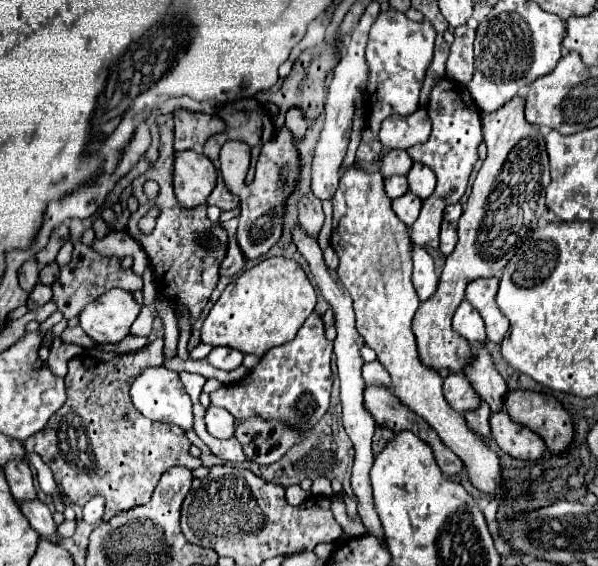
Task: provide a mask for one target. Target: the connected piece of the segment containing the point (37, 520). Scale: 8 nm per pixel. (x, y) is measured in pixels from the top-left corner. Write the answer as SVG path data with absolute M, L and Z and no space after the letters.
M33 500L33 504L21 504L21 510L39 536L53 538L57 534L57 524L53 522L49 508L41 500Z

